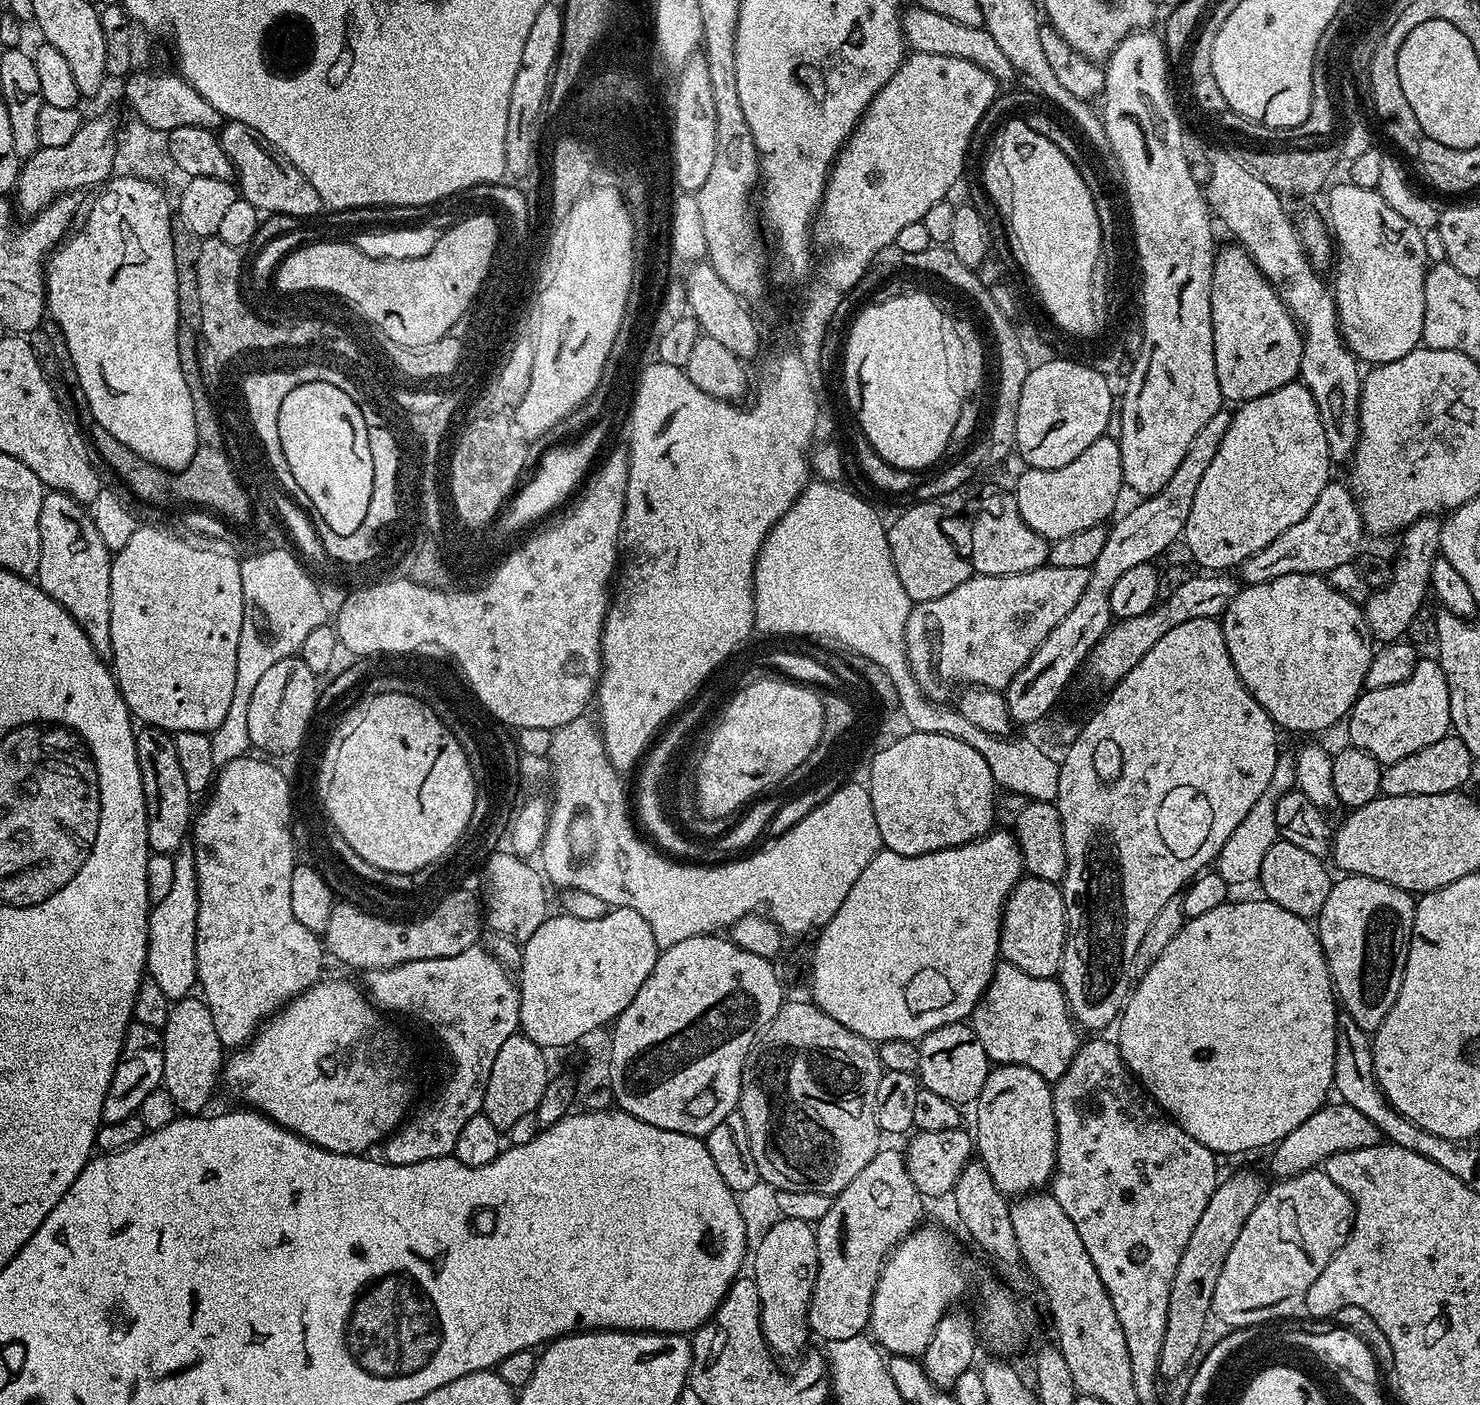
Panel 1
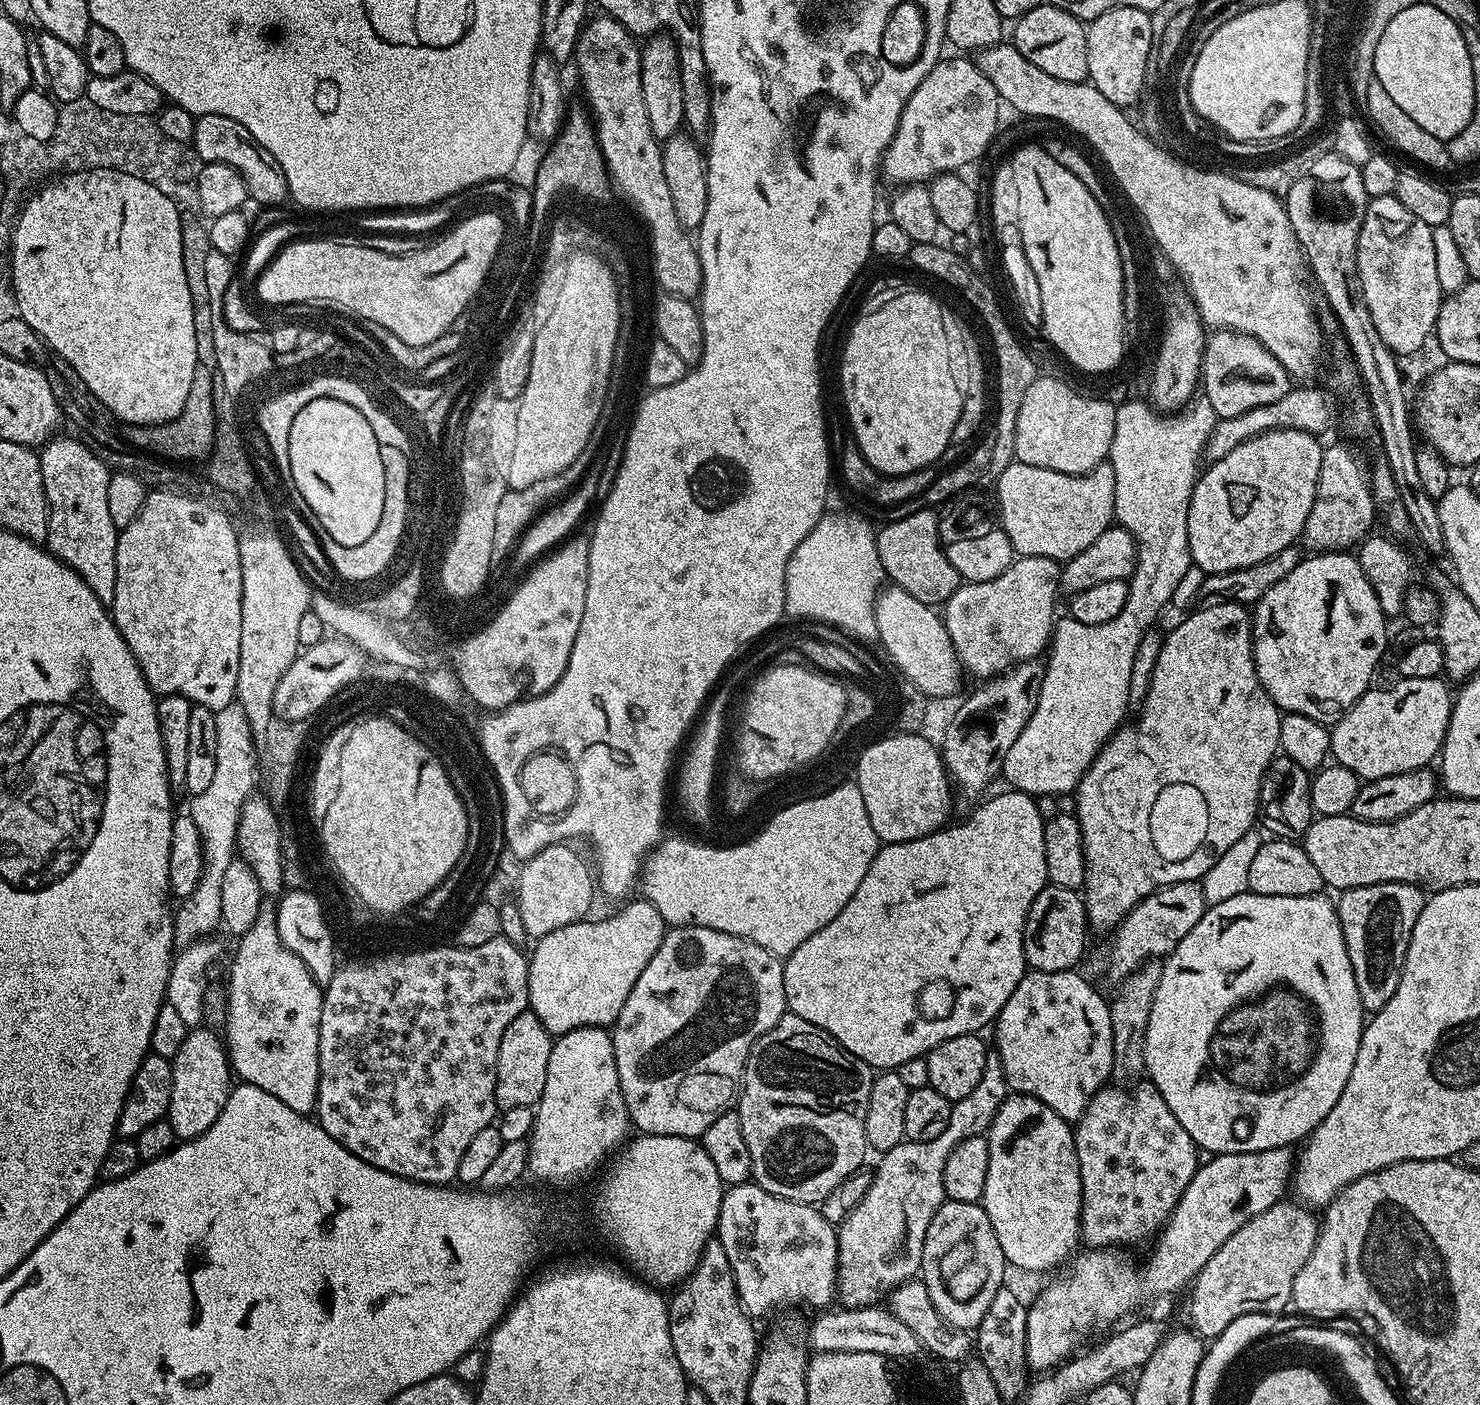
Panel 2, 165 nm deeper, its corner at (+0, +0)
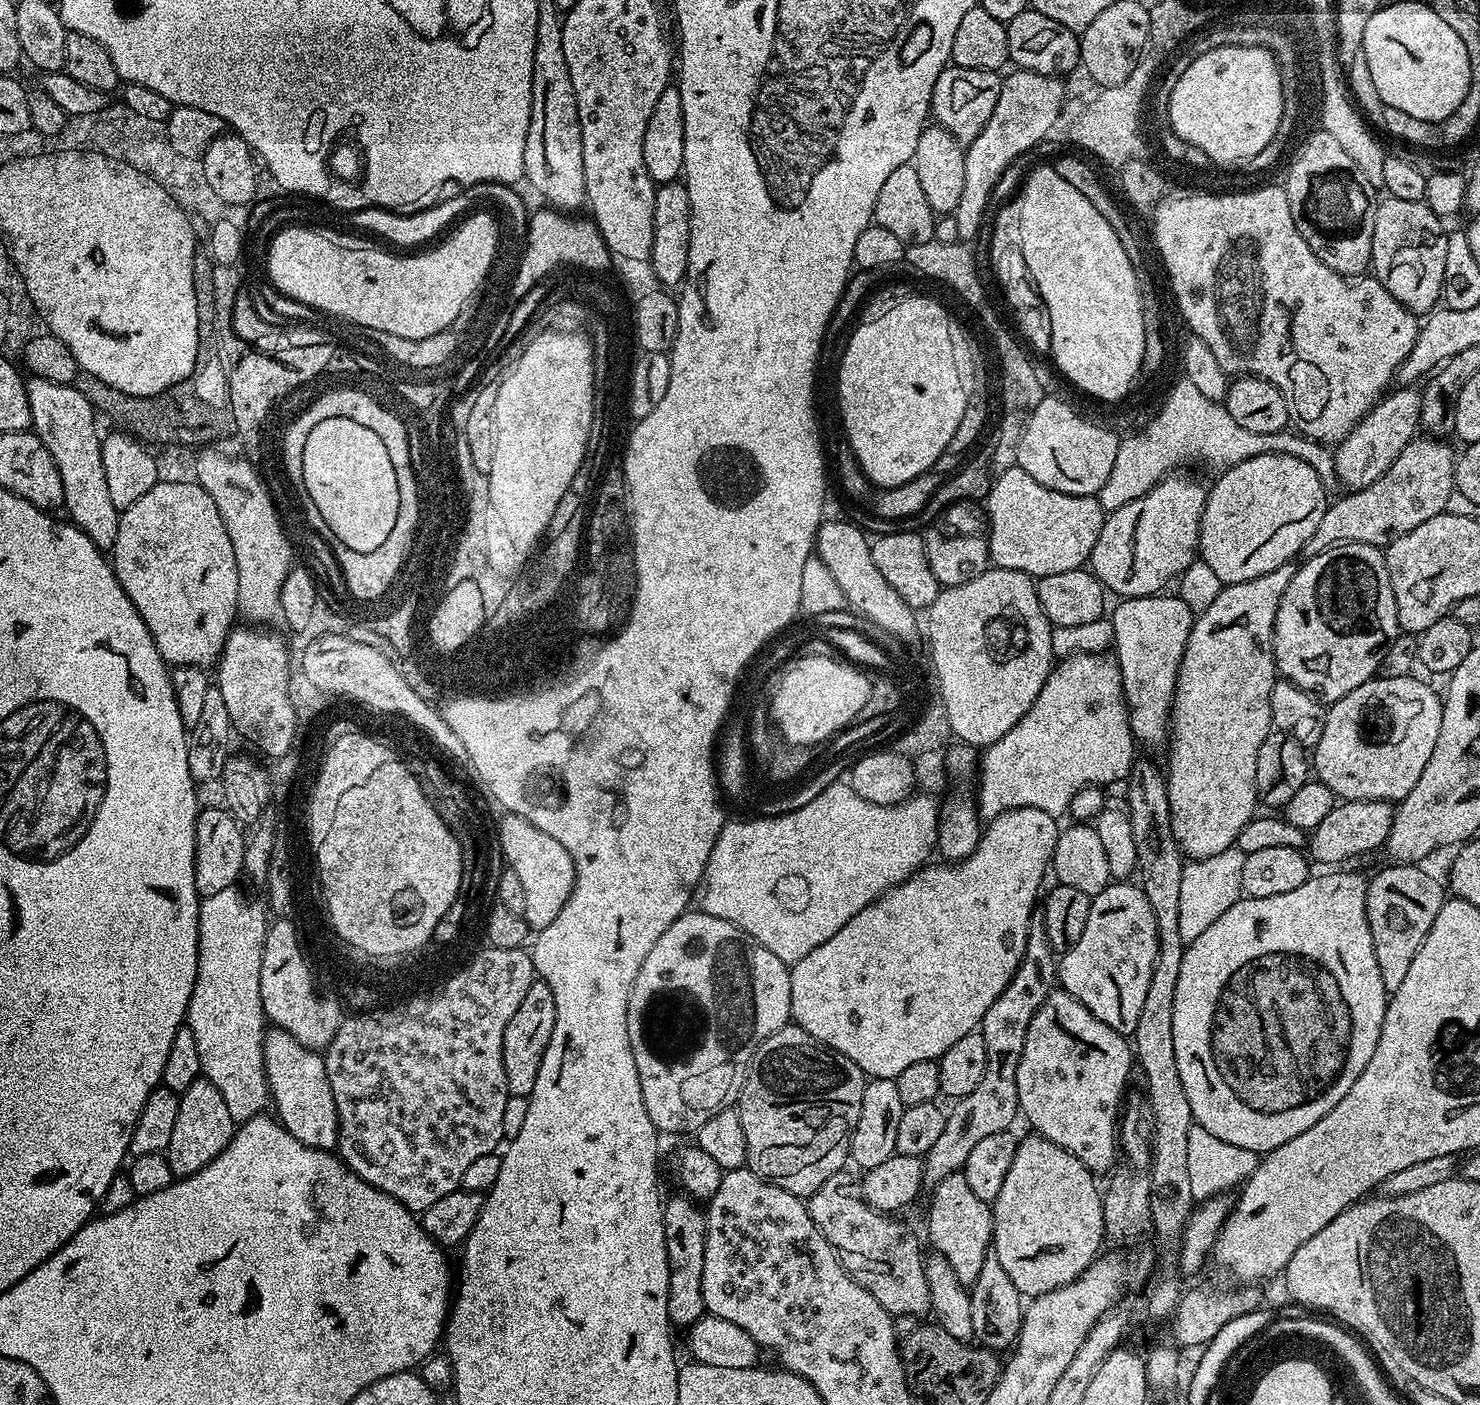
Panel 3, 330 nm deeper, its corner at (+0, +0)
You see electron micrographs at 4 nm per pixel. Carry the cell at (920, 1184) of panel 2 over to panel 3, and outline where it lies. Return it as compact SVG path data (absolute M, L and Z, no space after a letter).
M1033 919L1032 925L1028 927L1028 941L1022 962L1018 966L1014 978L1010 978L1006 990L1002 990L1002 994L998 994L997 1000L994 1001L994 1006L990 1006L990 1010L986 1010L986 1018L982 1018L978 1029L986 1042L986 1074L982 1074L982 1082L978 1082L975 1090L970 1090L970 1094L959 1097L953 1103L956 1105L952 1109L950 1107L947 1109L946 1126L942 1130L942 1135L938 1138L938 1142L934 1142L934 1146L930 1146L924 1160L924 1179L929 1185L935 1186L942 1178L946 1178L946 1174L961 1171L966 1158L970 1158L970 1150L974 1150L974 1145L981 1138L1009 1131L1013 1127L1012 1123L1015 1122L1016 1116L1018 1120L1020 1103L1018 1102L1016 1079L1018 1078L1018 1062L1022 1058L1022 1046L1026 1046L1026 1030L1030 1030L1030 1022L1034 1018L1034 1014L1042 1006L1042 1002L1046 1002L1046 998L1054 990L1057 980L1057 953L1048 945L1043 919Z

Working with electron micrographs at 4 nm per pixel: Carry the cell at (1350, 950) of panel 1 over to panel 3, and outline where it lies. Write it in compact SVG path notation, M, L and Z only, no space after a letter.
M1395 862L1389 865L1368 880L1366 918L1374 938L1374 958L1378 958L1382 982L1391 994L1402 986L1410 970L1410 962L1414 962L1414 954L1418 954L1422 942L1428 937L1430 926L1434 926L1434 918L1438 918L1438 910L1442 910L1446 899L1446 888L1424 866Z

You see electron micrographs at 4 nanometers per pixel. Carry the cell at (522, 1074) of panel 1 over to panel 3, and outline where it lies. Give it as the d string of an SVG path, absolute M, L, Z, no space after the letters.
M536 979L526 990L526 998L522 998L514 1018L506 1022L506 1034L502 1038L502 1058L506 1066L506 1086L509 1096L532 1095L534 1082L538 1078L538 1066L542 1066L542 1054L546 1054L546 1046L550 1042L550 1034L554 1034L554 993L546 982Z

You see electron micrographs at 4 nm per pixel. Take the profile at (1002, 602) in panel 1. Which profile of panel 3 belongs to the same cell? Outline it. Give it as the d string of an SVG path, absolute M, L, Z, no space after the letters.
M1169 474L1159 480L1142 498L1118 506L1104 517L1102 534L1094 542L1090 571L1116 598L1129 596L1154 596L1165 591L1168 583L1179 578L1187 567L1198 559L1202 510L1208 497L1205 485L1184 474Z

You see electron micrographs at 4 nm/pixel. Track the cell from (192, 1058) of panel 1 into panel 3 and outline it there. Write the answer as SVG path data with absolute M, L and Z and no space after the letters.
M199 1079L194 1081L184 1092L179 1093L178 1118L174 1122L174 1131L170 1134L170 1142L166 1149L168 1165L173 1177L183 1178L202 1170L226 1146L232 1141L232 1133L236 1131L238 1124L233 1120L226 1102L218 1086L214 1086L209 1080Z

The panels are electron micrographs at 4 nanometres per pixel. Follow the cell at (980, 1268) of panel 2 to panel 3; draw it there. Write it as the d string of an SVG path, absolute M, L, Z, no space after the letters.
M963 1171L946 1174L931 1189L932 1201L928 1208L928 1240L935 1251L950 1262L958 1282L971 1286L982 1270L982 1262L992 1248L992 1209L989 1204L976 1197L966 1183Z

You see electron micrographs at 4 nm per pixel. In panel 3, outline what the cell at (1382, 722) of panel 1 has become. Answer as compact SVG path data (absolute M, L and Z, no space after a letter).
M1380 674L1362 686L1350 690L1340 700L1331 701L1326 711L1326 726L1322 726L1322 738L1311 749L1310 764L1315 779L1330 786L1332 793L1341 801L1346 800L1387 800L1399 802L1414 790L1430 753L1438 743L1438 730L1442 727L1444 701L1441 693L1435 692L1424 680L1415 680L1409 674L1390 678Z

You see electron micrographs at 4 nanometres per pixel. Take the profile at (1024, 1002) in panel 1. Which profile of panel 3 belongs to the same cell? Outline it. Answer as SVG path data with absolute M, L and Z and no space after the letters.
M1053 990L1046 998L1046 1002L1042 1002L1042 1006L1034 1014L1034 1018L1030 1022L1030 1030L1026 1030L1026 1046L1022 1046L1022 1058L1018 1062L1018 1102L1020 1103L1020 1112L1028 1119L1028 1124L1033 1133L1038 1136L1044 1136L1050 1142L1054 1142L1058 1146L1062 1146L1062 1150L1066 1150L1070 1154L1074 1154L1074 1158L1078 1158L1078 1162L1082 1162L1094 1174L1107 1173L1113 1167L1114 1161L1118 1155L1118 1117L1122 1111L1122 1101L1126 1095L1126 1089L1129 1087L1128 1075L1134 1072L1134 1049L1130 1043L1129 1037L1123 1036L1118 1030L1110 1030L1110 1026L1106 1026L1106 1022L1098 1022L1098 1018L1094 1018L1094 1014L1090 1014L1090 1010L1086 1010L1086 1006L1082 1006L1082 1002L1078 1002L1078 998L1074 998L1070 993L1063 990Z

